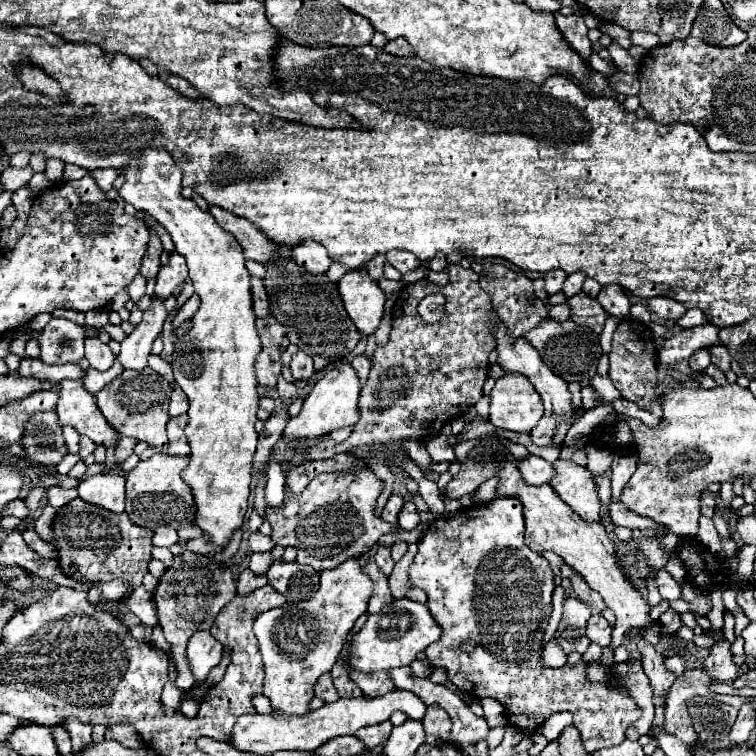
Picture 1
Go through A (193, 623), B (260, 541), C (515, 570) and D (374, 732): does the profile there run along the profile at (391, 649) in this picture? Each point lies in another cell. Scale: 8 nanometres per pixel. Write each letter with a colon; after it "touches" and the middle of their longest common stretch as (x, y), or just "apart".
A: apart
B: apart
C: touches (436, 622)
D: apart

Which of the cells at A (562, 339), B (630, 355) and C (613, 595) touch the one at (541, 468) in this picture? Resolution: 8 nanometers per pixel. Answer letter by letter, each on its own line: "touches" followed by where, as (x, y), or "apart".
A: apart
B: apart
C: touches (528, 482)

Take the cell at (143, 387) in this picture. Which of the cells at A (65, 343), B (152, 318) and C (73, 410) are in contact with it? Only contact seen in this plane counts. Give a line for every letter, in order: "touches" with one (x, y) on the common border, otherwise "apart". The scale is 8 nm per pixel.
A: apart
B: touches (135, 369)
C: touches (103, 415)

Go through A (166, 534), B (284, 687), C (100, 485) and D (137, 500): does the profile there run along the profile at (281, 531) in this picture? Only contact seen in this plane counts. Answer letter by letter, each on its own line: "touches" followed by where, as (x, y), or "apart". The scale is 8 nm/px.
A: apart
B: touches (341, 562)
C: apart
D: apart

